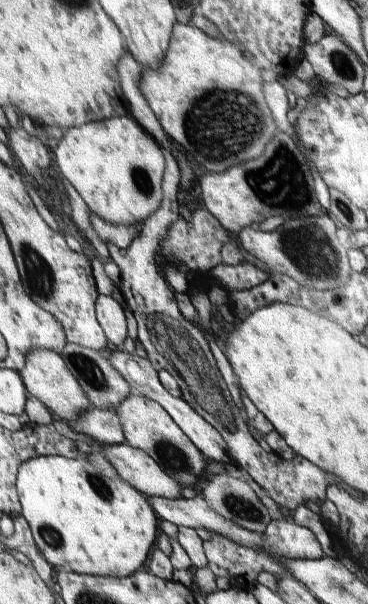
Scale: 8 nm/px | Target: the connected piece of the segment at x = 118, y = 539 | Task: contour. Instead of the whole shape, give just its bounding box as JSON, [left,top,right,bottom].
[18,456,158,577]

